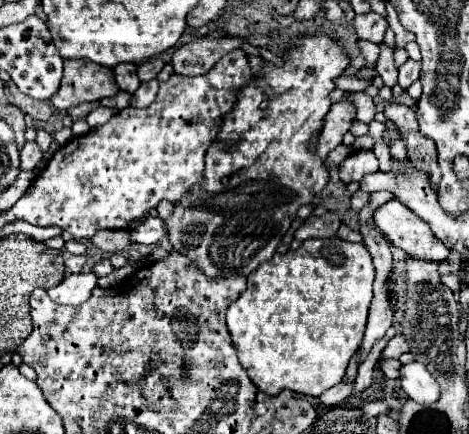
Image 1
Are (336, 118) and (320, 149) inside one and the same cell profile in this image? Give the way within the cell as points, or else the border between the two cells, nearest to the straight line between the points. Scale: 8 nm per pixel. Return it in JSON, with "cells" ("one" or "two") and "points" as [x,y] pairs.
{"cells":"one","points":[[330,134]]}

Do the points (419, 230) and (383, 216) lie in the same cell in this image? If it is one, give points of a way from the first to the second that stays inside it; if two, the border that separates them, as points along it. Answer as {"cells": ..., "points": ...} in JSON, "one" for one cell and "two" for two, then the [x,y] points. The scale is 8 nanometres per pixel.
{"cells":"one","points":[[402,223]]}

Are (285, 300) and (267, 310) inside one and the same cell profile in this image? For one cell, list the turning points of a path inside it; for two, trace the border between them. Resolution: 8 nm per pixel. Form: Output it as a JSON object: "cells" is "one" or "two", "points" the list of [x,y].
{"cells":"one","points":[[276,301]]}

